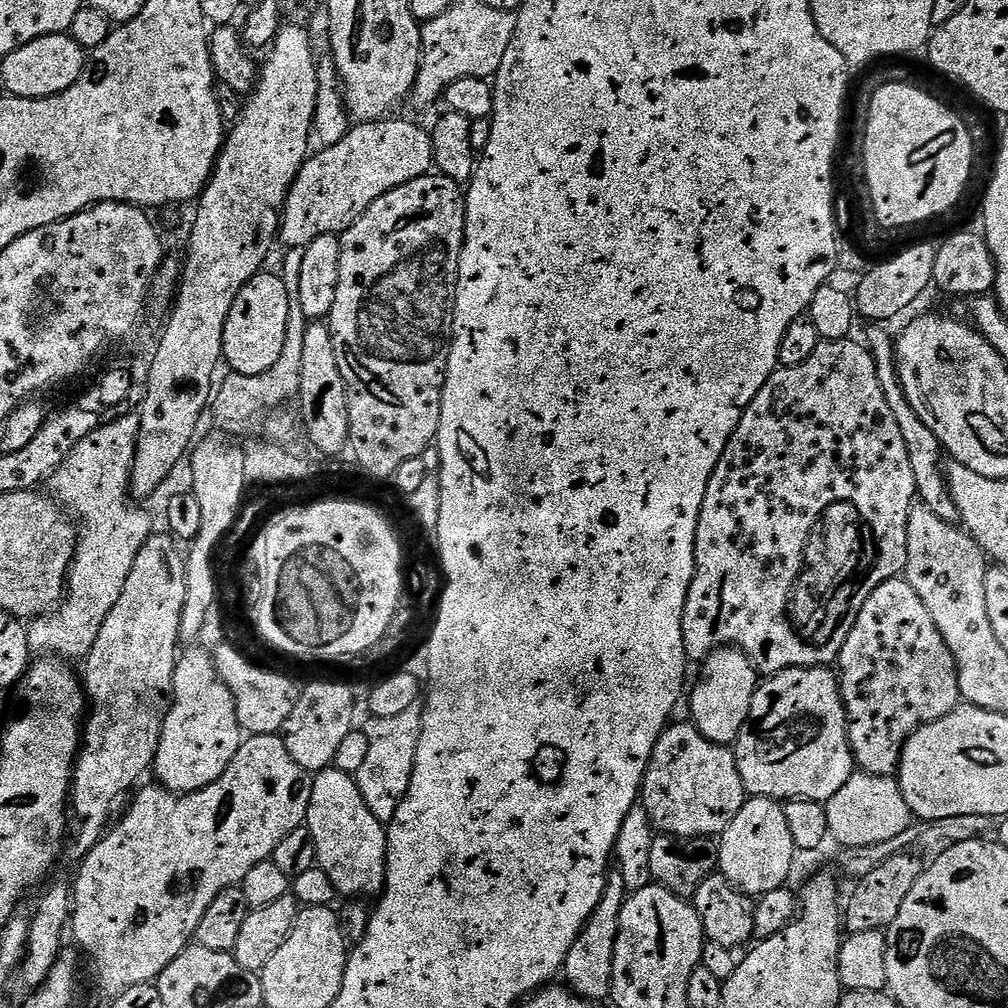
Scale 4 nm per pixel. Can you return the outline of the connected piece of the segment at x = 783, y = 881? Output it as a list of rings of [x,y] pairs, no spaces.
[[[765,796],[745,799],[742,810],[738,810],[738,818],[730,822],[723,836],[719,837],[718,843],[720,846],[719,875],[725,876],[741,892],[746,892],[753,898],[759,898],[770,890],[778,890],[789,883],[788,875],[798,853],[794,846],[794,838],[790,838],[790,826],[786,826],[786,814],[781,801],[771,800]]]

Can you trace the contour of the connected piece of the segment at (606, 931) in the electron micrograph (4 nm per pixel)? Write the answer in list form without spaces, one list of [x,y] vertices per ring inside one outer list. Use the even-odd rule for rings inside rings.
[[[618,870],[608,873],[608,881],[604,887],[604,896],[598,902],[594,914],[586,922],[580,936],[570,946],[570,954],[562,969],[567,987],[581,996],[583,1000],[599,1002],[607,1001],[612,991],[612,967],[614,966],[614,946],[618,938],[618,922],[622,914],[622,906],[626,899],[622,874]]]

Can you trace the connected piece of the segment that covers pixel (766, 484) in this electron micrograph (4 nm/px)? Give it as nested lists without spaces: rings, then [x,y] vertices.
[[[856,338],[821,340],[820,345],[814,350],[814,354],[810,354],[810,358],[806,358],[806,362],[789,368],[777,367],[776,373],[768,379],[766,386],[762,386],[762,390],[758,390],[754,402],[750,402],[750,406],[742,414],[734,434],[728,439],[728,445],[718,462],[718,466],[706,486],[706,498],[702,502],[702,510],[698,518],[698,530],[696,531],[696,573],[690,582],[686,606],[682,614],[682,638],[684,639],[684,649],[689,661],[703,662],[717,648],[731,646],[739,648],[756,668],[757,673],[760,674],[775,674],[787,668],[818,668],[835,665],[842,646],[858,618],[858,610],[862,610],[862,606],[866,606],[866,598],[870,598],[870,594],[874,594],[874,590],[878,590],[878,586],[882,586],[882,582],[897,579],[908,567],[908,516],[912,513],[917,500],[914,470],[910,467],[910,454],[906,454],[906,442],[902,438],[902,430],[898,430],[898,421],[894,419],[890,405],[887,404],[886,397],[882,395],[882,386],[878,386],[878,370],[874,366],[874,358],[868,353],[867,347],[861,341],[859,344]]]

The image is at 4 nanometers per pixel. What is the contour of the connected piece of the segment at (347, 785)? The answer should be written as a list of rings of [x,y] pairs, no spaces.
[[[335,766],[323,768],[315,773],[310,780],[308,793],[308,819],[306,827],[314,838],[316,862],[326,878],[334,882],[337,893],[344,898],[376,898],[384,891],[386,878],[386,854],[388,853],[388,833],[386,825],[374,814],[370,814],[370,806],[366,806],[366,798],[362,798],[362,790],[358,790],[356,777],[344,773]]]

